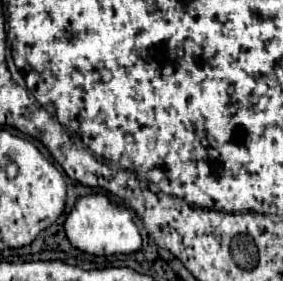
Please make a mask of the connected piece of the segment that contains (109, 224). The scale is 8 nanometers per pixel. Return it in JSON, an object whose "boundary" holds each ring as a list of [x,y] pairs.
{"boundary":[[[90,194],[76,202],[72,212],[64,222],[66,236],[70,244],[92,256],[112,256],[112,254],[132,254],[142,248],[142,236],[134,224],[128,208],[116,206],[104,194]]]}

